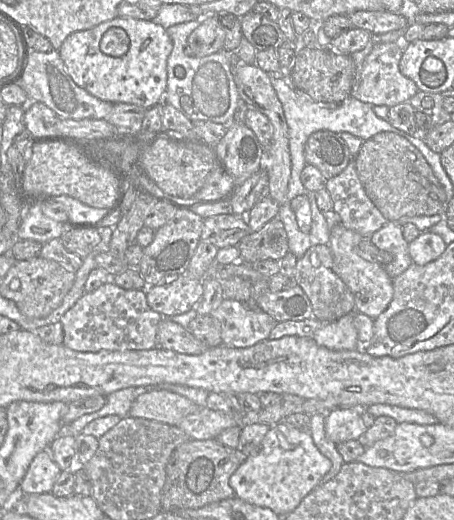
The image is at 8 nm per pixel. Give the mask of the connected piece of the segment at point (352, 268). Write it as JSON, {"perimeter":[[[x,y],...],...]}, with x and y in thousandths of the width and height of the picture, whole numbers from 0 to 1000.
{"perimeter":[[[729,423],[727,462],[722,471],[733,492],[733,521],[778,563],[782,575],[782,596],[813,608],[824,615],[855,590],[857,583],[861,581],[866,569],[866,546],[863,535],[859,535],[859,531],[852,527],[846,512],[828,502],[802,498],[789,488],[789,469],[797,458],[806,456],[797,456],[782,444],[758,437],[747,427]]]}

